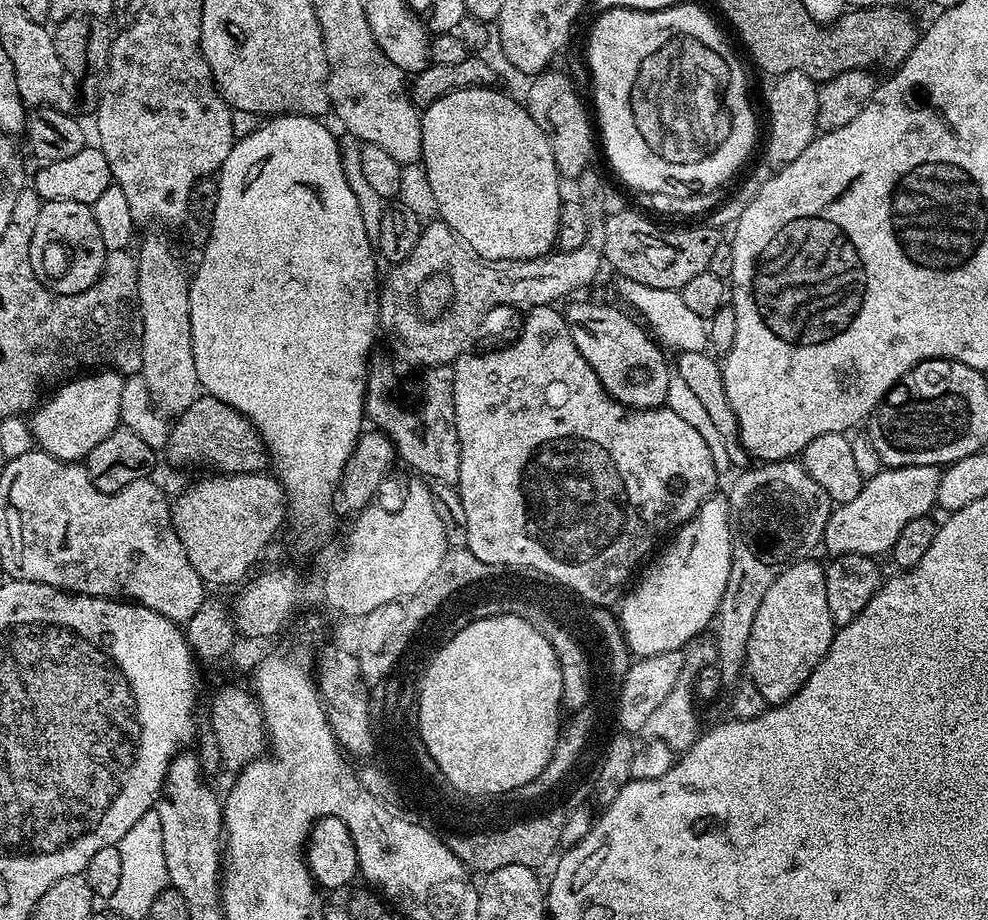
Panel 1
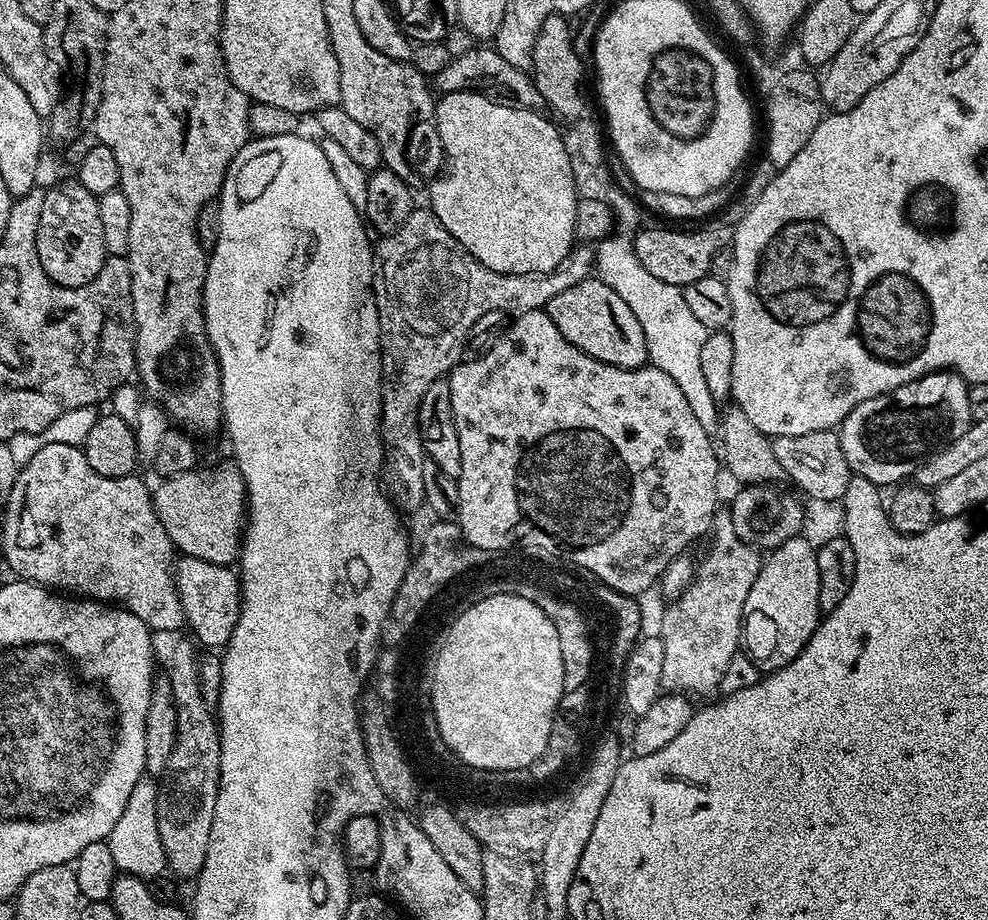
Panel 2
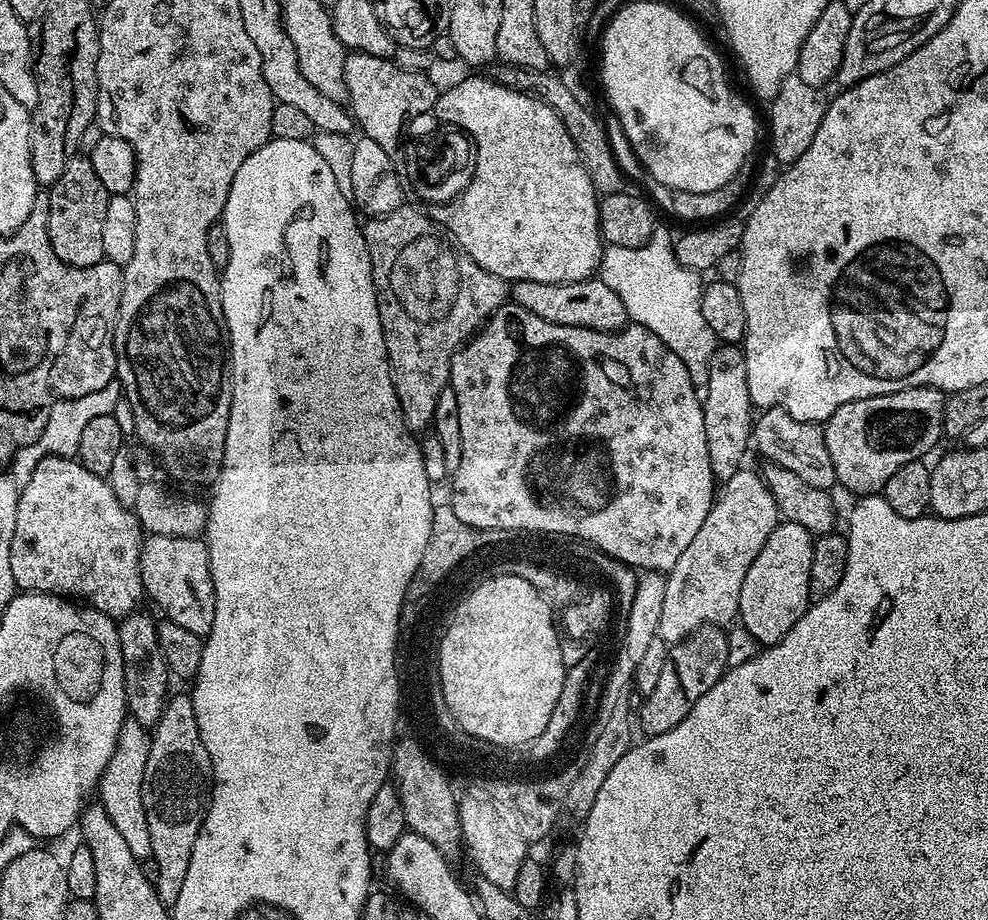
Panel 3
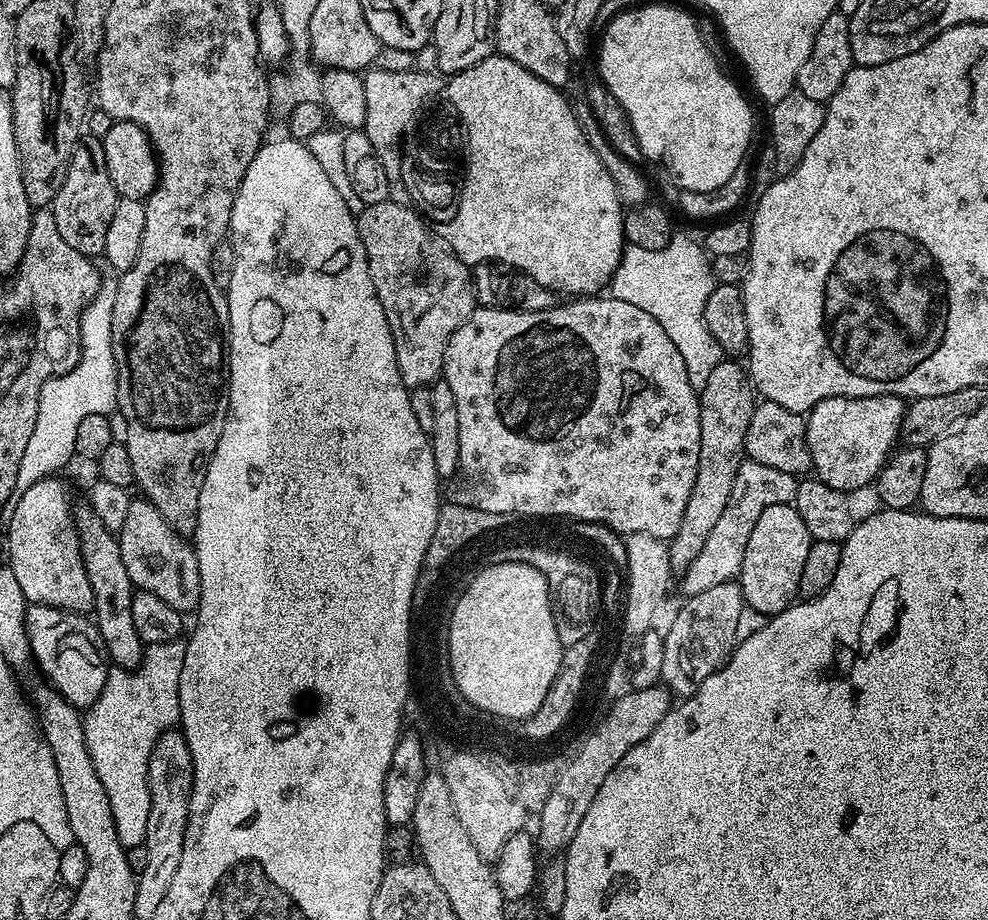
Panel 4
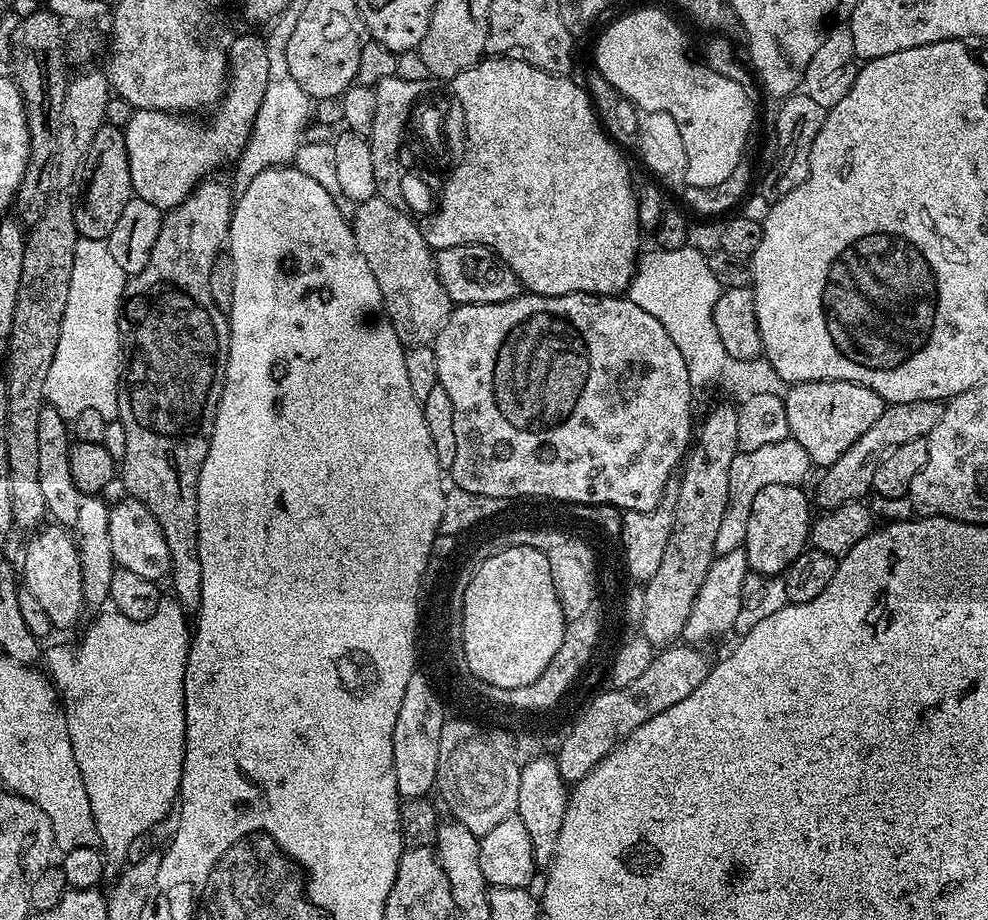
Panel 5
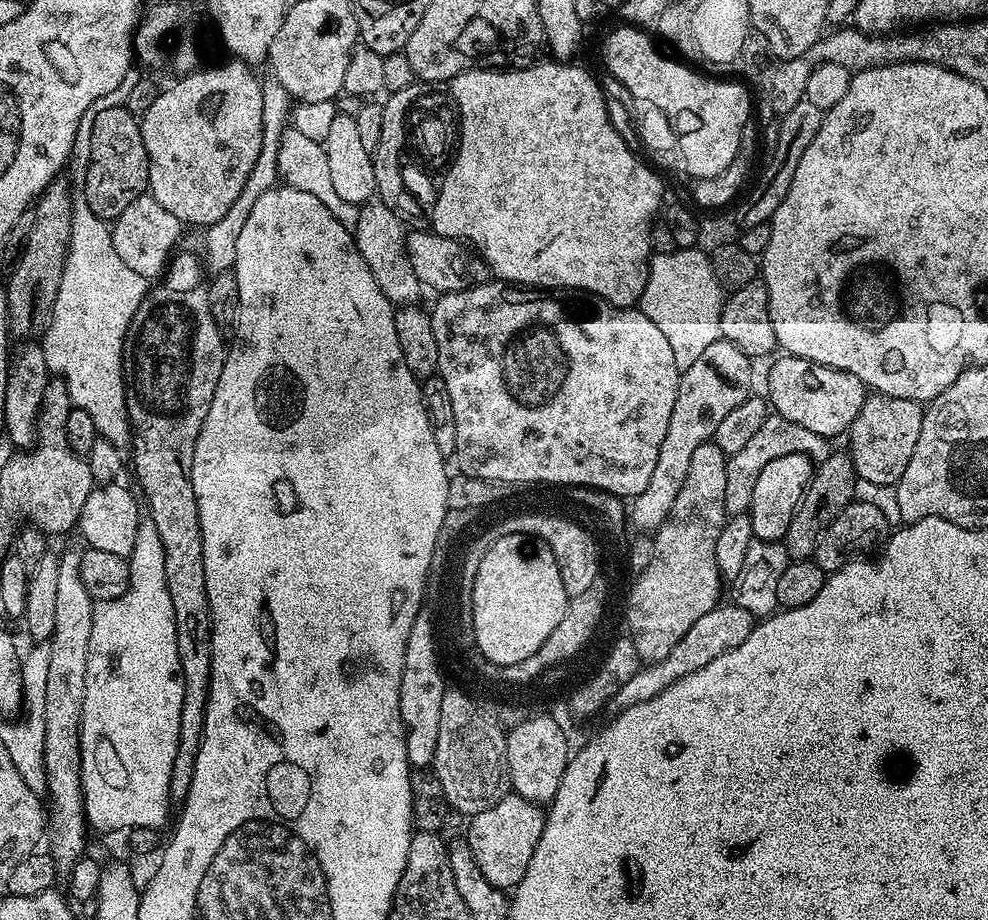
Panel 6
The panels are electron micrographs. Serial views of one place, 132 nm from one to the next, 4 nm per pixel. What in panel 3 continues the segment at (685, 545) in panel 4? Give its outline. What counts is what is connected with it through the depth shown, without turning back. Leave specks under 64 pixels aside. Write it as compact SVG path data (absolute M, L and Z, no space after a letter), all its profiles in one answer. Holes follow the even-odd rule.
M720 344L714 350L712 355L708 359L708 381L706 382L706 398L704 399L704 401L702 401L702 403L704 405L704 425L706 426L706 450L710 450L710 470L714 474L714 478L716 479L716 481L723 482L723 481L729 480L730 478L734 478L734 474L738 474L740 472L740 469L745 467L746 460L744 460L744 455L747 454L748 448L749 448L749 452L750 452L750 445L752 444L752 426L754 423L754 405L753 405L752 399L750 398L750 390L746 386L746 358L744 357L743 347L741 347L740 344Z

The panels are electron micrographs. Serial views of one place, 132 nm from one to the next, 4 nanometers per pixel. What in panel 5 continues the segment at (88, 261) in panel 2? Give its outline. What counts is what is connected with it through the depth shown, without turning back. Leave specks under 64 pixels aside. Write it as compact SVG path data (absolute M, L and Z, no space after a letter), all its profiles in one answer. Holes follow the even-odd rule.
M109 123L103 124L90 142L90 150L84 156L84 189L75 201L74 226L77 237L86 240L107 240L126 202L134 199L130 182L130 158L126 154L124 129Z

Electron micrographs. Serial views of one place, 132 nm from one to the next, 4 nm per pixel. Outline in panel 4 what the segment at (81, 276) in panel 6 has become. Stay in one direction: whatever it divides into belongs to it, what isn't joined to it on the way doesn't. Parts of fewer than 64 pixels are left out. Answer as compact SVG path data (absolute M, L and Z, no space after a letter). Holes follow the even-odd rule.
M105 279L100 285L100 293L84 308L84 313L80 315L80 360L72 367L69 372L62 373L61 376L51 376L50 379L42 386L40 397L38 398L38 422L34 422L34 434L30 434L30 443L26 445L26 450L22 450L22 466L18 466L18 482L14 482L14 497L26 494L26 490L30 490L30 486L34 486L34 482L42 482L46 477L59 473L59 468L67 466L76 456L76 435L78 434L78 422L82 422L82 418L86 418L86 414L102 414L108 416L117 411L116 407L116 359L114 358L114 350L112 349L112 307L114 306L114 298L116 297L117 281L115 279Z

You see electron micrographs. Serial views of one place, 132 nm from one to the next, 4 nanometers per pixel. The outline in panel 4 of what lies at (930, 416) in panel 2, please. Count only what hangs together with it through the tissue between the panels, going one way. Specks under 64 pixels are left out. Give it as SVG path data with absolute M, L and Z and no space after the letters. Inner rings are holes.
M835 396L818 402L806 416L815 479L845 494L869 487L897 447L905 407L898 396Z

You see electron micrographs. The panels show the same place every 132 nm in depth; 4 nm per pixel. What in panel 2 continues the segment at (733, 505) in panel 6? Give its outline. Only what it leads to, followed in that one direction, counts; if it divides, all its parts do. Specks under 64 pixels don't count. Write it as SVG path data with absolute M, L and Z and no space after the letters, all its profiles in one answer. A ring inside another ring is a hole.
M731 526L718 528L711 533L712 549L695 569L692 583L671 601L658 628L666 646L660 683L665 693L681 693L688 698L715 693L722 674L726 674L726 666L730 666L730 658L742 648L744 603L760 573L762 556L749 541L737 536Z

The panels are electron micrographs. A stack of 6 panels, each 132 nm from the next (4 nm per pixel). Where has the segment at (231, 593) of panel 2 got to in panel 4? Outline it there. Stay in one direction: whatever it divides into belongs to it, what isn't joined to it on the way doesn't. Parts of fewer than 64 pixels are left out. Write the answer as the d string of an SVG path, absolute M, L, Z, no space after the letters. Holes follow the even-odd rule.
M147 498L133 499L130 510L126 510L126 522L122 522L118 539L126 574L130 574L133 585L139 591L158 594L162 602L174 606L174 610L182 614L191 613L195 609L200 602L196 549L185 537L172 531L166 518L158 514Z

